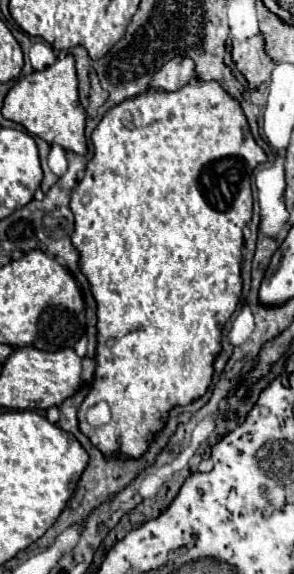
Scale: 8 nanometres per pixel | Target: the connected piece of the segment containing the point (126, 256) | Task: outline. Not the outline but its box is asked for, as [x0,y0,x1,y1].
[70,79,266,459]

